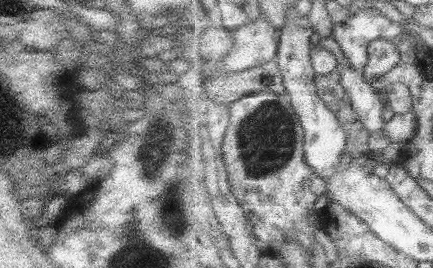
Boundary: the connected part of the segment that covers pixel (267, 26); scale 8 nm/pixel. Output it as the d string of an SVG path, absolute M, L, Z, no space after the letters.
M266 16L246 23L234 32L234 43L230 54L219 64L204 69L208 73L224 74L265 65L278 56L280 35L280 31Z

